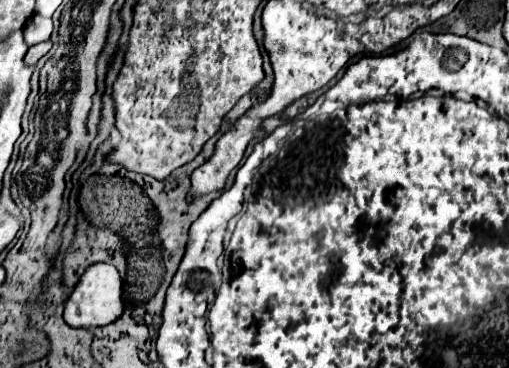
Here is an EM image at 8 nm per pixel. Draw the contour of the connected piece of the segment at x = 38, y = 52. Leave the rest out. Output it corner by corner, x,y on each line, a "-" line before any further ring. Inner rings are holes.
48,39
48,41
42,41
42,43
36,43
34,47
30,47
28,49
28,53
26,53
26,65
36,65
48,51
52,49
52,41

